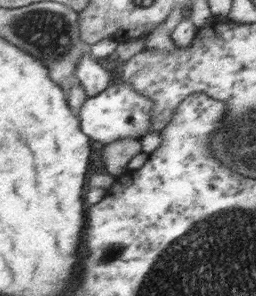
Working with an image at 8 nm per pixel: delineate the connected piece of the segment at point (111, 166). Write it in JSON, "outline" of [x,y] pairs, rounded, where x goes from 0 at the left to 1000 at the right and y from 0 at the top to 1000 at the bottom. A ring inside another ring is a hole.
{"outline":[[[473,470],[430,490],[406,490],[395,534],[422,588],[480,591],[492,564],[535,520],[559,514],[543,470]]]}

